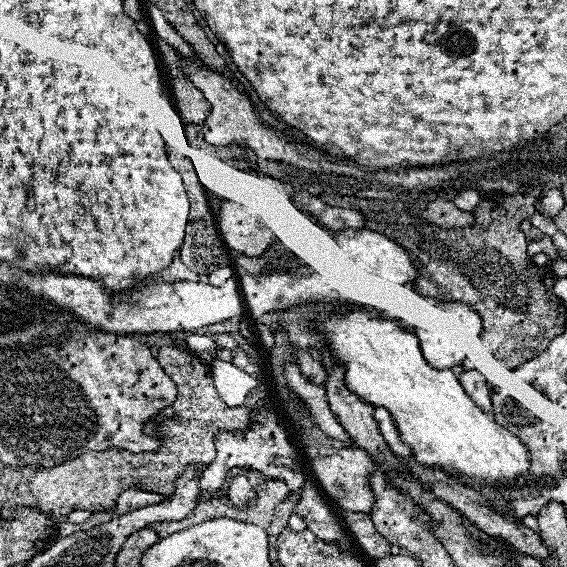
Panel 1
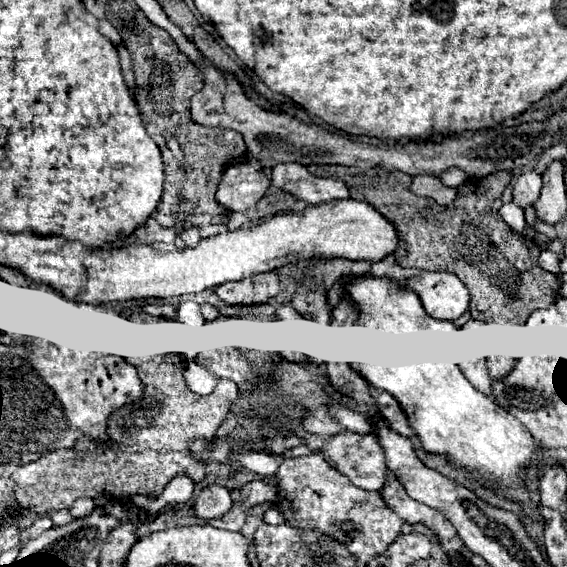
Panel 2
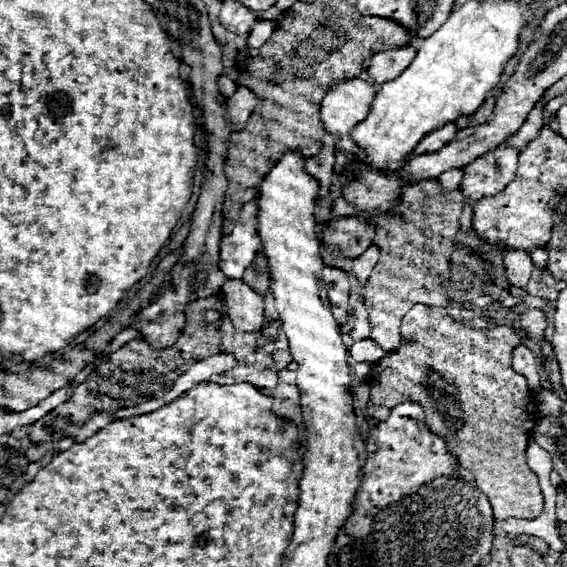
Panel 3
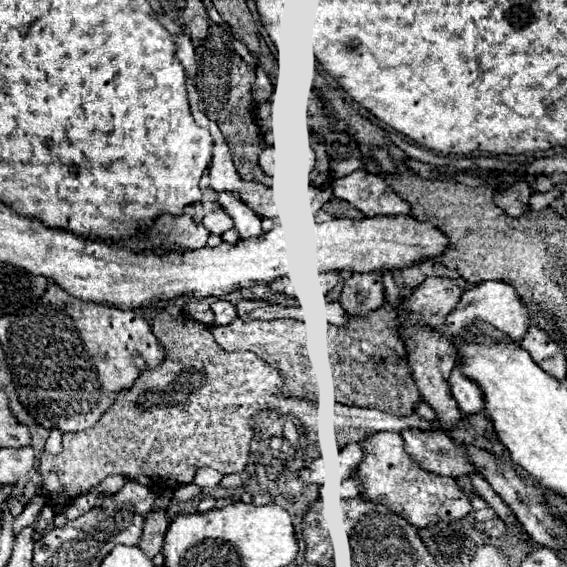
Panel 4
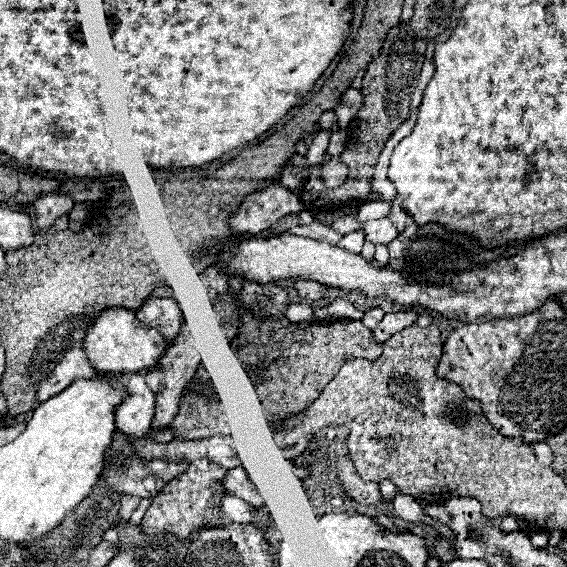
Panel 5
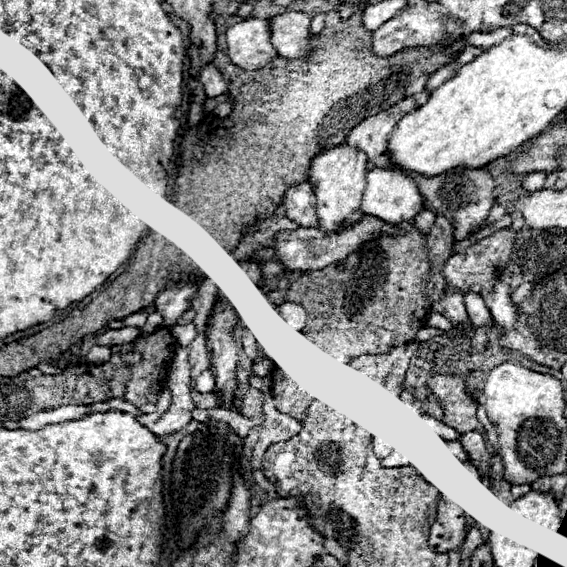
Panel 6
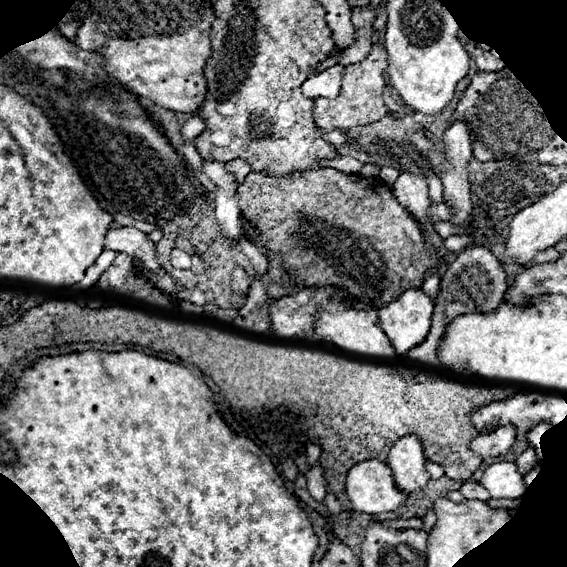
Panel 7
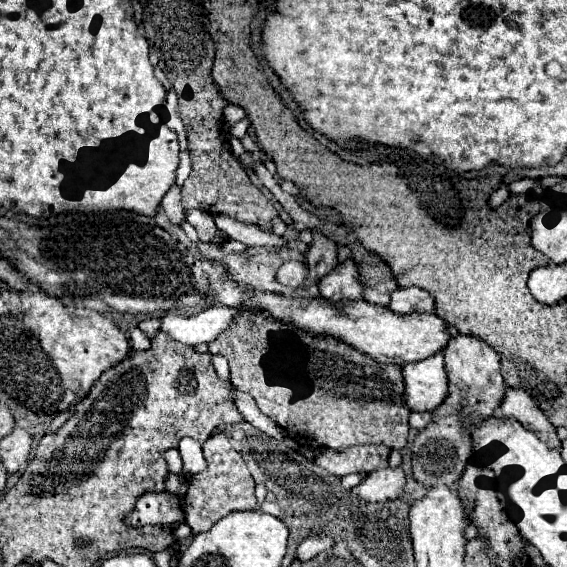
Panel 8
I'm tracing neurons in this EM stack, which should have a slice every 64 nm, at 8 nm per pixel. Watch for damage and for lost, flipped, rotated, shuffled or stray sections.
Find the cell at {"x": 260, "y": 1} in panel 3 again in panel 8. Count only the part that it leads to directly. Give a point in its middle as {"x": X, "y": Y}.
{"x": 549, "y": 284}

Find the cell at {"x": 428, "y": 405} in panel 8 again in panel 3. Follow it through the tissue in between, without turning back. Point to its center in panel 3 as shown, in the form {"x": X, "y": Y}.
{"x": 434, "y": 141}

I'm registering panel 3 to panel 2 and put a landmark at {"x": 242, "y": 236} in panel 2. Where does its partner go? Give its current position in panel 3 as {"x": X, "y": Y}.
{"x": 290, "y": 302}

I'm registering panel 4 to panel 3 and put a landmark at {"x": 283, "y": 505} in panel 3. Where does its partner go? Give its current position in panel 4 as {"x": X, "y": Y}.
{"x": 82, "y": 227}

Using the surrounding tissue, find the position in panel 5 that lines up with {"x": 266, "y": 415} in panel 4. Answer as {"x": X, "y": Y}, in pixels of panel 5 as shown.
{"x": 338, "y": 426}

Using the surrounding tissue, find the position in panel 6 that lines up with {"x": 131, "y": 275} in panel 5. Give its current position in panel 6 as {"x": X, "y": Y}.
{"x": 270, "y": 174}

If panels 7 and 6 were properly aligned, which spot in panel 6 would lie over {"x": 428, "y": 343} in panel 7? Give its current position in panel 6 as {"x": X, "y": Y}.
{"x": 394, "y": 165}

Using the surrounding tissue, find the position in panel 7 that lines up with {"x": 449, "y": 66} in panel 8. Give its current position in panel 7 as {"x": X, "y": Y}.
{"x": 176, "y": 515}

